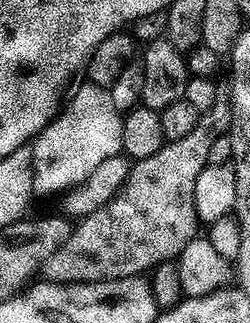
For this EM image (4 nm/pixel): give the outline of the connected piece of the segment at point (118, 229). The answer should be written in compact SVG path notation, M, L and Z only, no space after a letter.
M227 89L216 91L216 99L210 109L203 111L200 119L194 124L187 136L182 140L165 142L154 152L154 156L135 159L128 171L128 179L123 188L98 212L90 212L90 216L79 219L76 227L71 227L68 239L46 260L42 271L49 282L109 282L119 278L135 278L147 275L158 264L179 259L182 248L191 238L197 237L198 219L194 208L194 180L198 180L198 172L209 164L207 157L214 140L227 135L232 124L232 109Z

